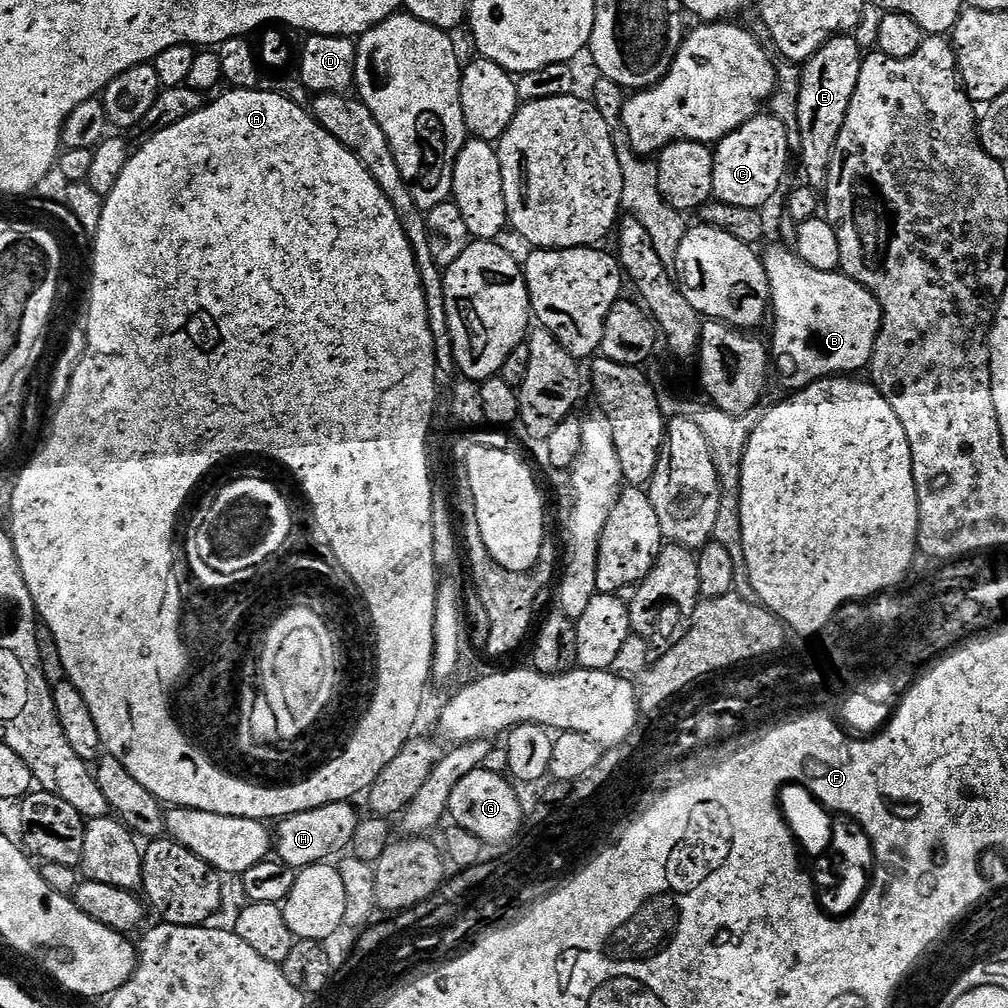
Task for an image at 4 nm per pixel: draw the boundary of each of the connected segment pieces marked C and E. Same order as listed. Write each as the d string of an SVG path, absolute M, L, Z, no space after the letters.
M761 114L746 121L743 126L731 132L729 136L723 136L714 148L713 197L730 206L763 209L764 203L779 190L780 183L784 180L784 171L788 168L788 132L790 136L789 125L787 128L778 117Z
M845 34L843 36L835 36L830 38L824 43L822 47L818 50L818 54L814 54L809 60L803 65L802 71L804 73L800 76L800 93L796 96L796 128L794 124L794 132L800 135L800 168L804 171L804 176L806 179L807 187L815 188L817 190L823 189L827 182L828 171L831 166L832 152L835 150L836 143L838 142L839 135L842 131L843 122L846 120L847 110L850 109L851 99L854 97L854 92L858 88L859 75L862 72L862 66L865 58L865 53L860 52L860 44L856 41L857 37L852 34Z

